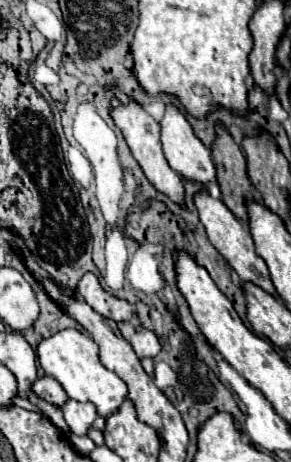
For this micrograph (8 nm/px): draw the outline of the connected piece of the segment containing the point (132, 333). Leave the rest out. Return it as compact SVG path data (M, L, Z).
M120 322L118 324L122 336L130 342L130 346L134 348L138 358L154 358L160 352L160 342L156 338L154 332L142 328L142 326L132 326L130 322Z

